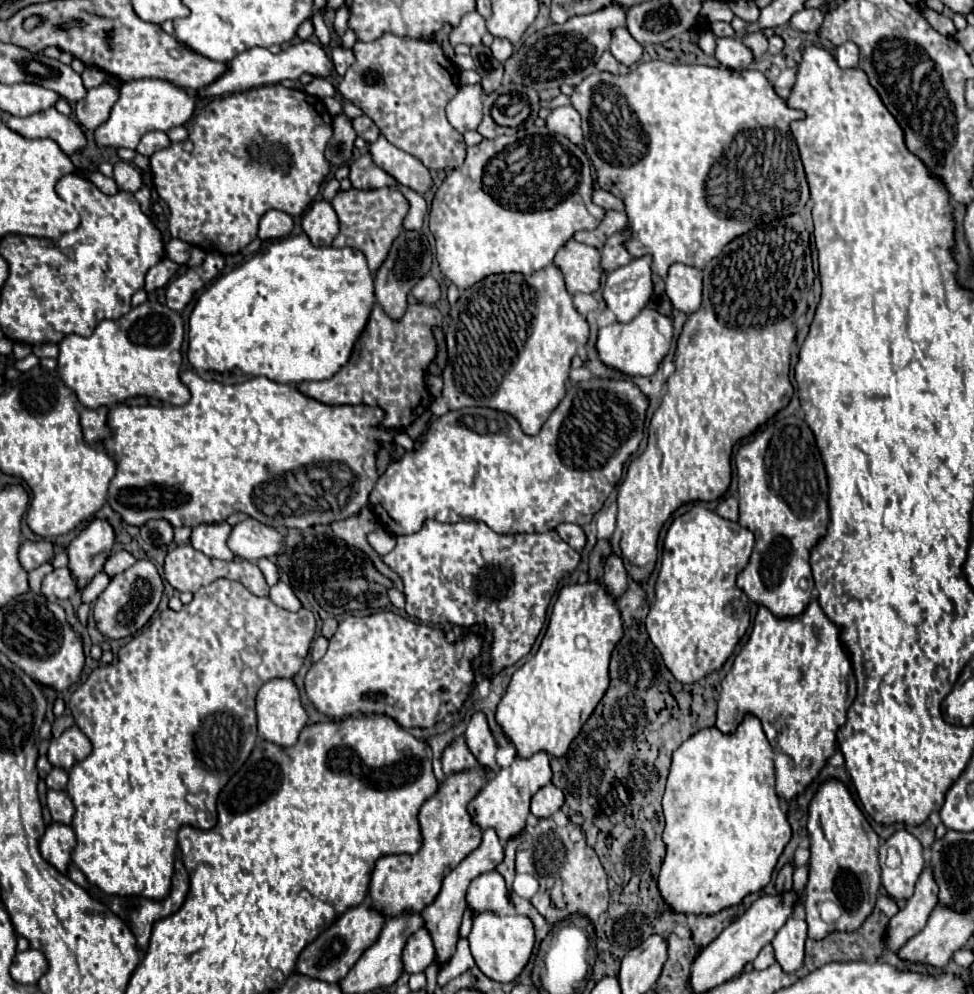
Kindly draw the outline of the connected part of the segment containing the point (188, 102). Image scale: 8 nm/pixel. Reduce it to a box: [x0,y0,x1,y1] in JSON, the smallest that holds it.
[95,79,197,149]

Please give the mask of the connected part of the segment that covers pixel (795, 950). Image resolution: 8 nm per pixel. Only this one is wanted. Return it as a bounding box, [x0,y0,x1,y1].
[771,907,807,973]

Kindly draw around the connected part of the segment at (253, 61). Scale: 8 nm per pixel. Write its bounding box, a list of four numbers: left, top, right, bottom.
[197,41,333,99]

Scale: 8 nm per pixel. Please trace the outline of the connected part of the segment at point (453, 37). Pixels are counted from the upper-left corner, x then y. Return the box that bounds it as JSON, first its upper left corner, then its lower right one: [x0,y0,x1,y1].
[449,11,487,47]

